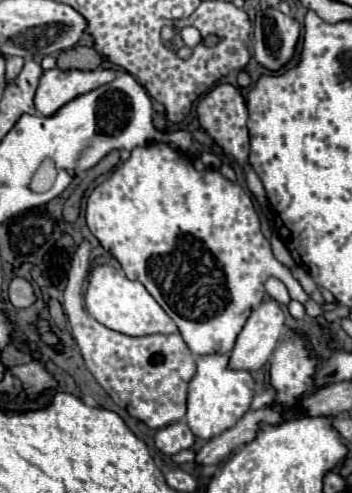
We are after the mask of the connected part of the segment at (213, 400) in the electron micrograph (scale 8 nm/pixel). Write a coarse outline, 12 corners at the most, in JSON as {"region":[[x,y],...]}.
{"region":[[198,357],[186,423],[208,441],[250,409],[254,379]]}

